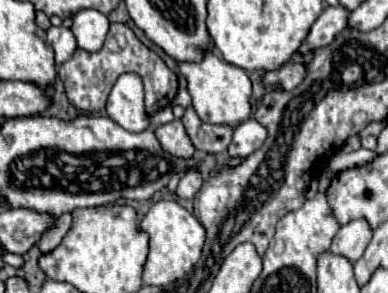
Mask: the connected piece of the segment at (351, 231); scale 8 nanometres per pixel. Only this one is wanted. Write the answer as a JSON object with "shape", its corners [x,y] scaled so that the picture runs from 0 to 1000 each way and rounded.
{"shape":[[[918,747],[876,775],[876,788],[856,823],[851,857],[861,870],[887,870],[897,891],[912,898],[918,884],[928,884],[954,816],[959,816],[959,782],[948,775],[948,761],[938,747]]]}

